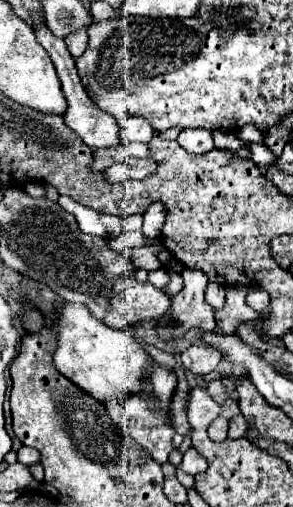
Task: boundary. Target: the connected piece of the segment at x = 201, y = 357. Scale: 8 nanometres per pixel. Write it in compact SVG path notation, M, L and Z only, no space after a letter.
M191 346L181 354L181 364L185 370L191 370L193 374L209 374L217 368L219 358L215 356L213 348L209 346Z

